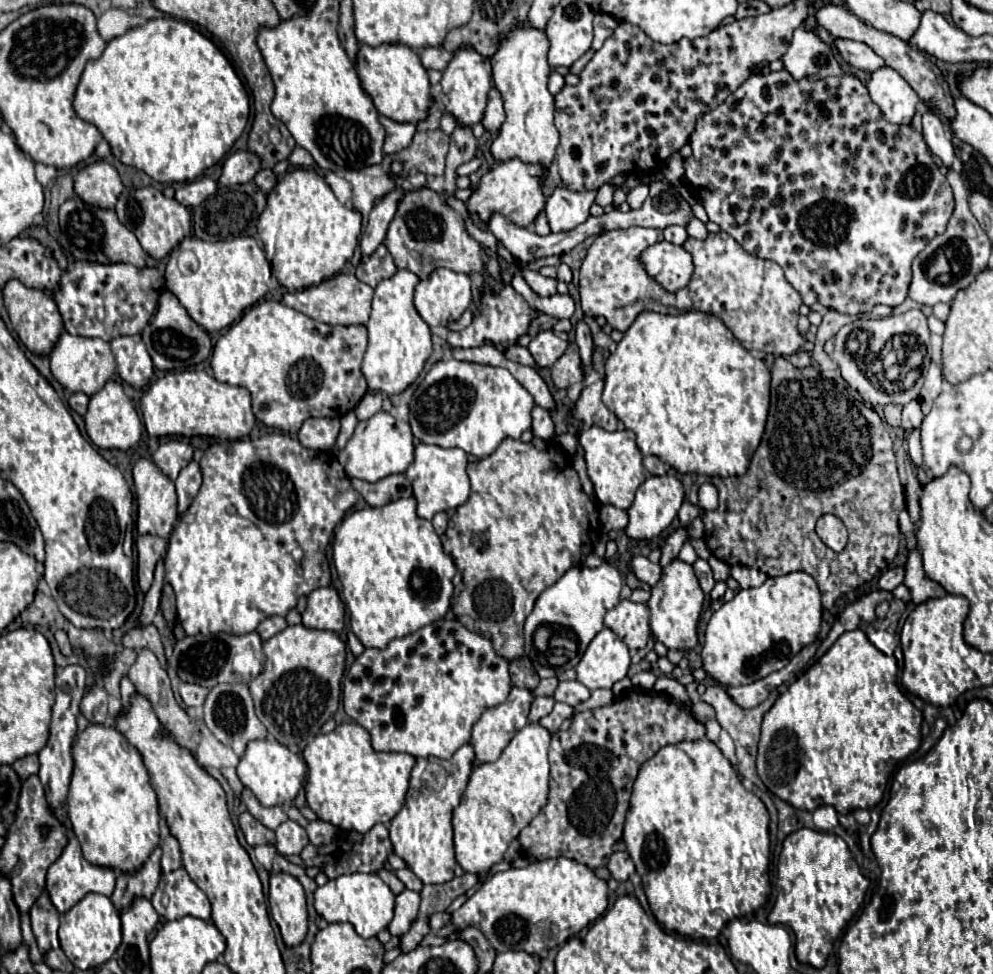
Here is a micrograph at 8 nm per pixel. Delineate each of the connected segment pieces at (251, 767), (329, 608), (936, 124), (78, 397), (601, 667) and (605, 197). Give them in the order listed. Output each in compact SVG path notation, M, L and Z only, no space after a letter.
M251 740L247 750L237 766L237 776L245 788L249 788L263 806L281 806L287 800L293 800L301 790L307 768L301 756L293 754L287 746L275 740Z
M317 588L309 594L307 610L303 612L303 626L317 630L341 632L345 626L345 606L335 588Z
M925 112L923 114L923 138L929 150L943 160L943 166L951 168L955 158L955 148L949 136L947 126L939 120L939 116Z
M75 392L75 394L71 394L71 398L69 398L69 406L71 406L77 414L81 414L81 416L87 412L87 402L89 402L89 396L83 394L83 392Z
M603 628L575 666L577 680L589 690L611 688L617 680L627 676L629 664L631 656L625 642L613 630Z
M603 184L603 186L599 188L599 192L597 192L595 202L597 202L599 206L609 206L609 204L613 204L613 186L611 186L611 184Z

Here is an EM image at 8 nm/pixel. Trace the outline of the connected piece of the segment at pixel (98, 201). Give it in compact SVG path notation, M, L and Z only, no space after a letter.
M103 160L83 166L75 176L75 192L83 202L93 206L113 208L121 190L123 184L115 166Z

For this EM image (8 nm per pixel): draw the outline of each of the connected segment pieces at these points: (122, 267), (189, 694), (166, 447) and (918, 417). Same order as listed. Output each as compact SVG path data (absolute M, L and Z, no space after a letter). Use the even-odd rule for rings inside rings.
M73 260L67 264L63 276L59 278L53 300L63 318L63 330L73 336L101 338L105 342L125 336L141 334L141 330L151 320L159 294L163 290L163 276L155 266L137 268L127 262L99 264L89 260ZM103 306L103 322L97 318L97 310Z
M183 682L179 686L179 694L181 694L185 706L203 706L209 690L205 686L199 686L199 684L187 684L187 682Z
M169 440L161 444L151 458L171 480L175 480L179 470L191 462L193 446L187 440Z
M917 400L905 404L903 408L903 420L901 420L901 430L903 432L911 432L913 428L917 428L923 422L923 414L921 414L921 406Z

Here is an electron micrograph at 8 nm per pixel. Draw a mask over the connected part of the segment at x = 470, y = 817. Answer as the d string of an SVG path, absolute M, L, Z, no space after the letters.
M531 722L513 736L499 760L483 762L473 768L461 804L453 810L455 857L465 872L481 876L493 864L501 862L509 844L547 804L549 742L549 730Z

